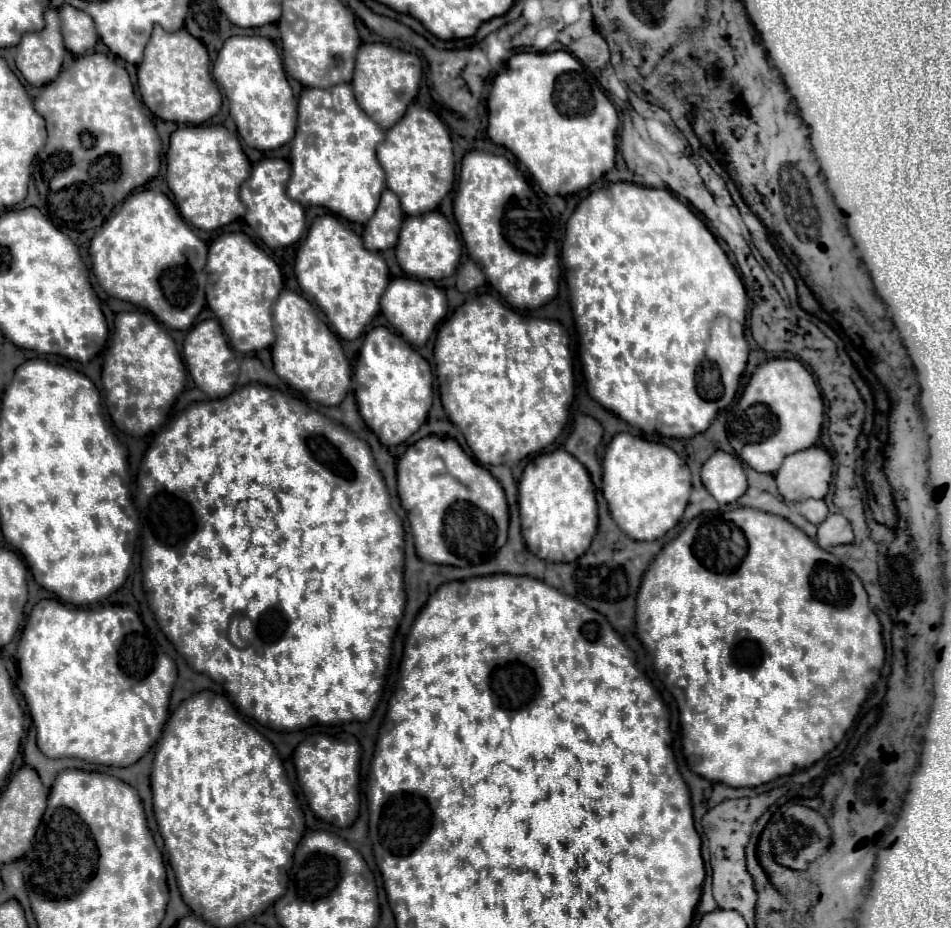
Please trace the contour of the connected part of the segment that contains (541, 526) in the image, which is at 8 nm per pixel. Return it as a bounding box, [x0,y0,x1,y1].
[518,449,598,563]

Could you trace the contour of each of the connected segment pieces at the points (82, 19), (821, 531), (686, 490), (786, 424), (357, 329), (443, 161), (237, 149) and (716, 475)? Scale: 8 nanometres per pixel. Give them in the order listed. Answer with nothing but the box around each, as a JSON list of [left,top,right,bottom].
[[60,5,98,53],[816,513,854,549],[604,433,692,541],[728,359,824,473],[294,213,390,341],[378,103,454,215],[166,125,250,231],[702,451,748,505]]

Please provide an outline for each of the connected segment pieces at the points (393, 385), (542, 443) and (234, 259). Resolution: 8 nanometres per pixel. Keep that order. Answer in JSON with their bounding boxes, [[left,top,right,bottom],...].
[[354,327,434,445],[434,295,574,465],[204,233,284,353]]

